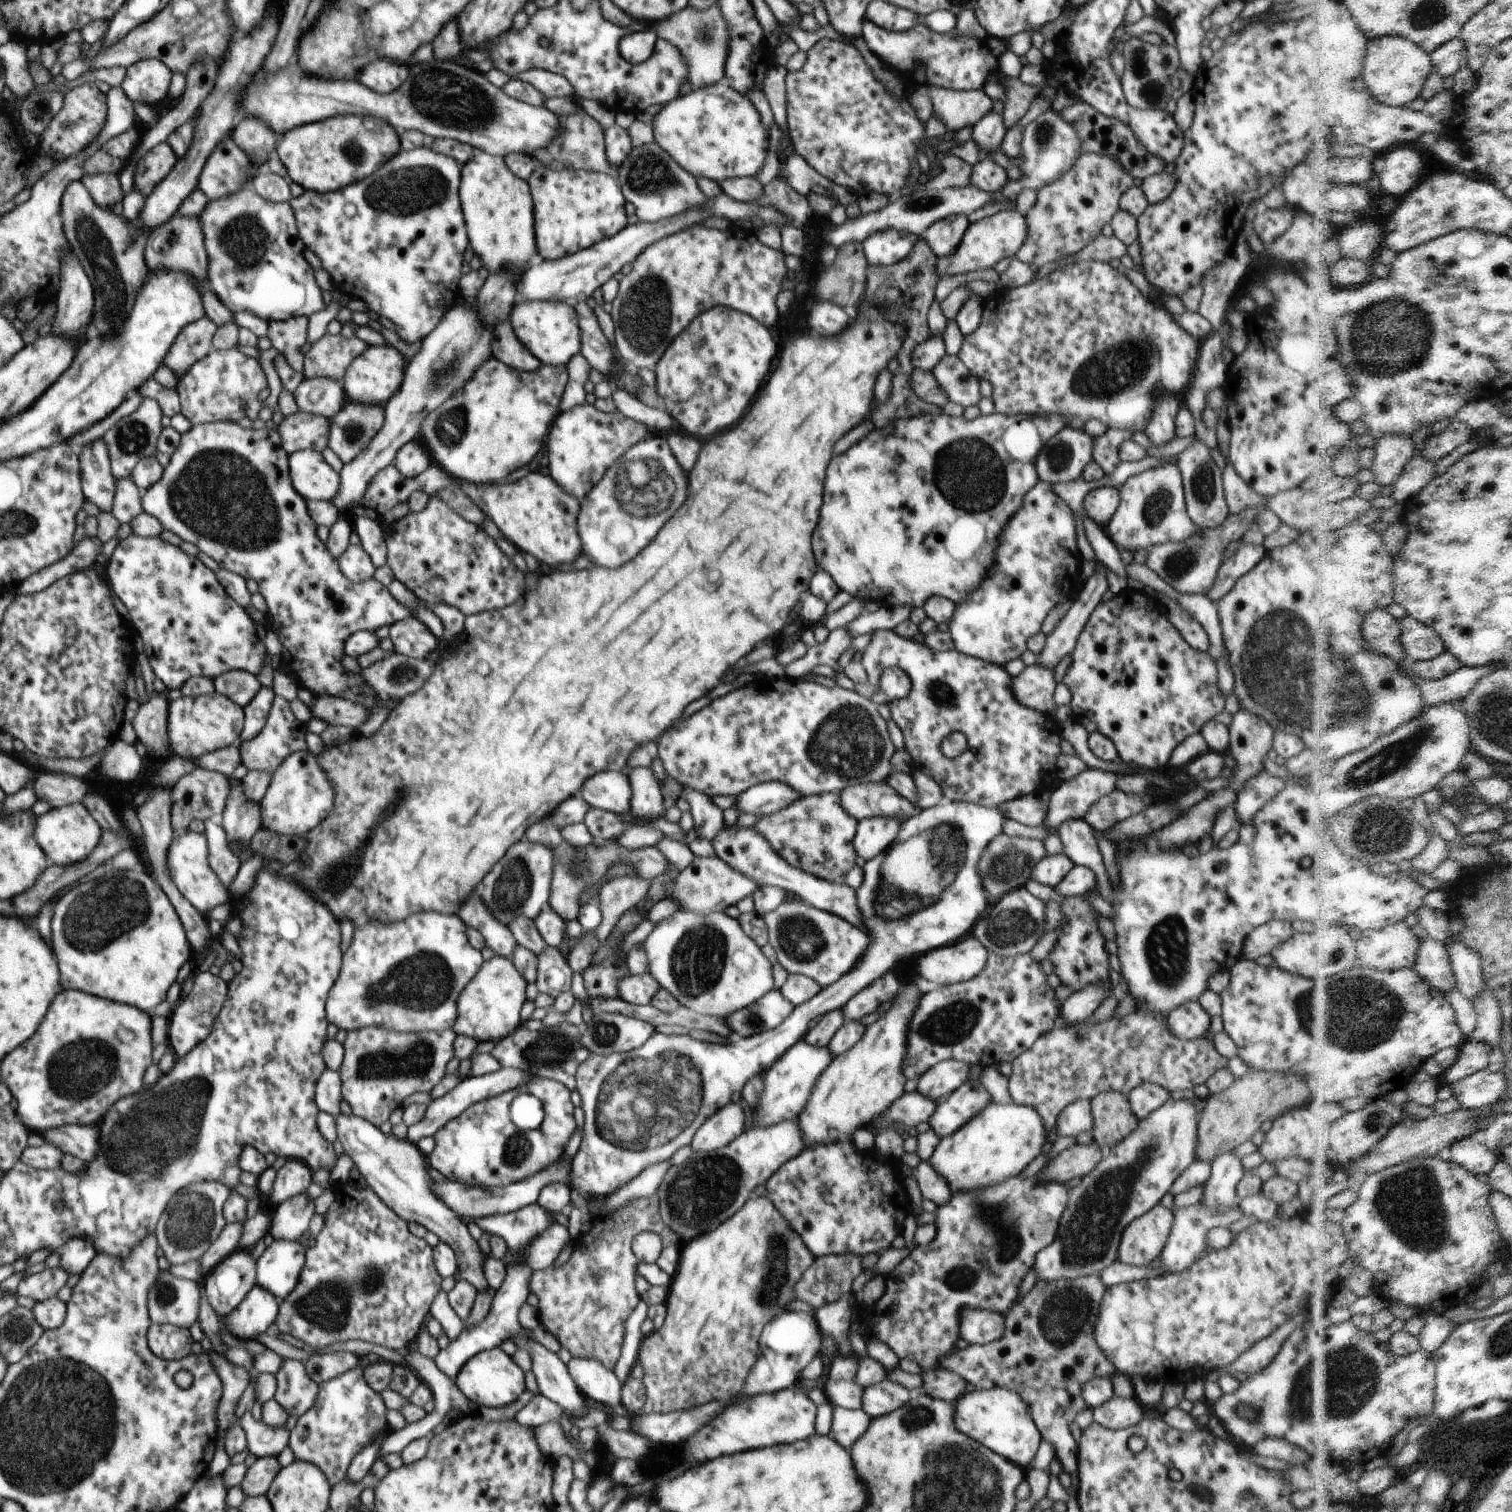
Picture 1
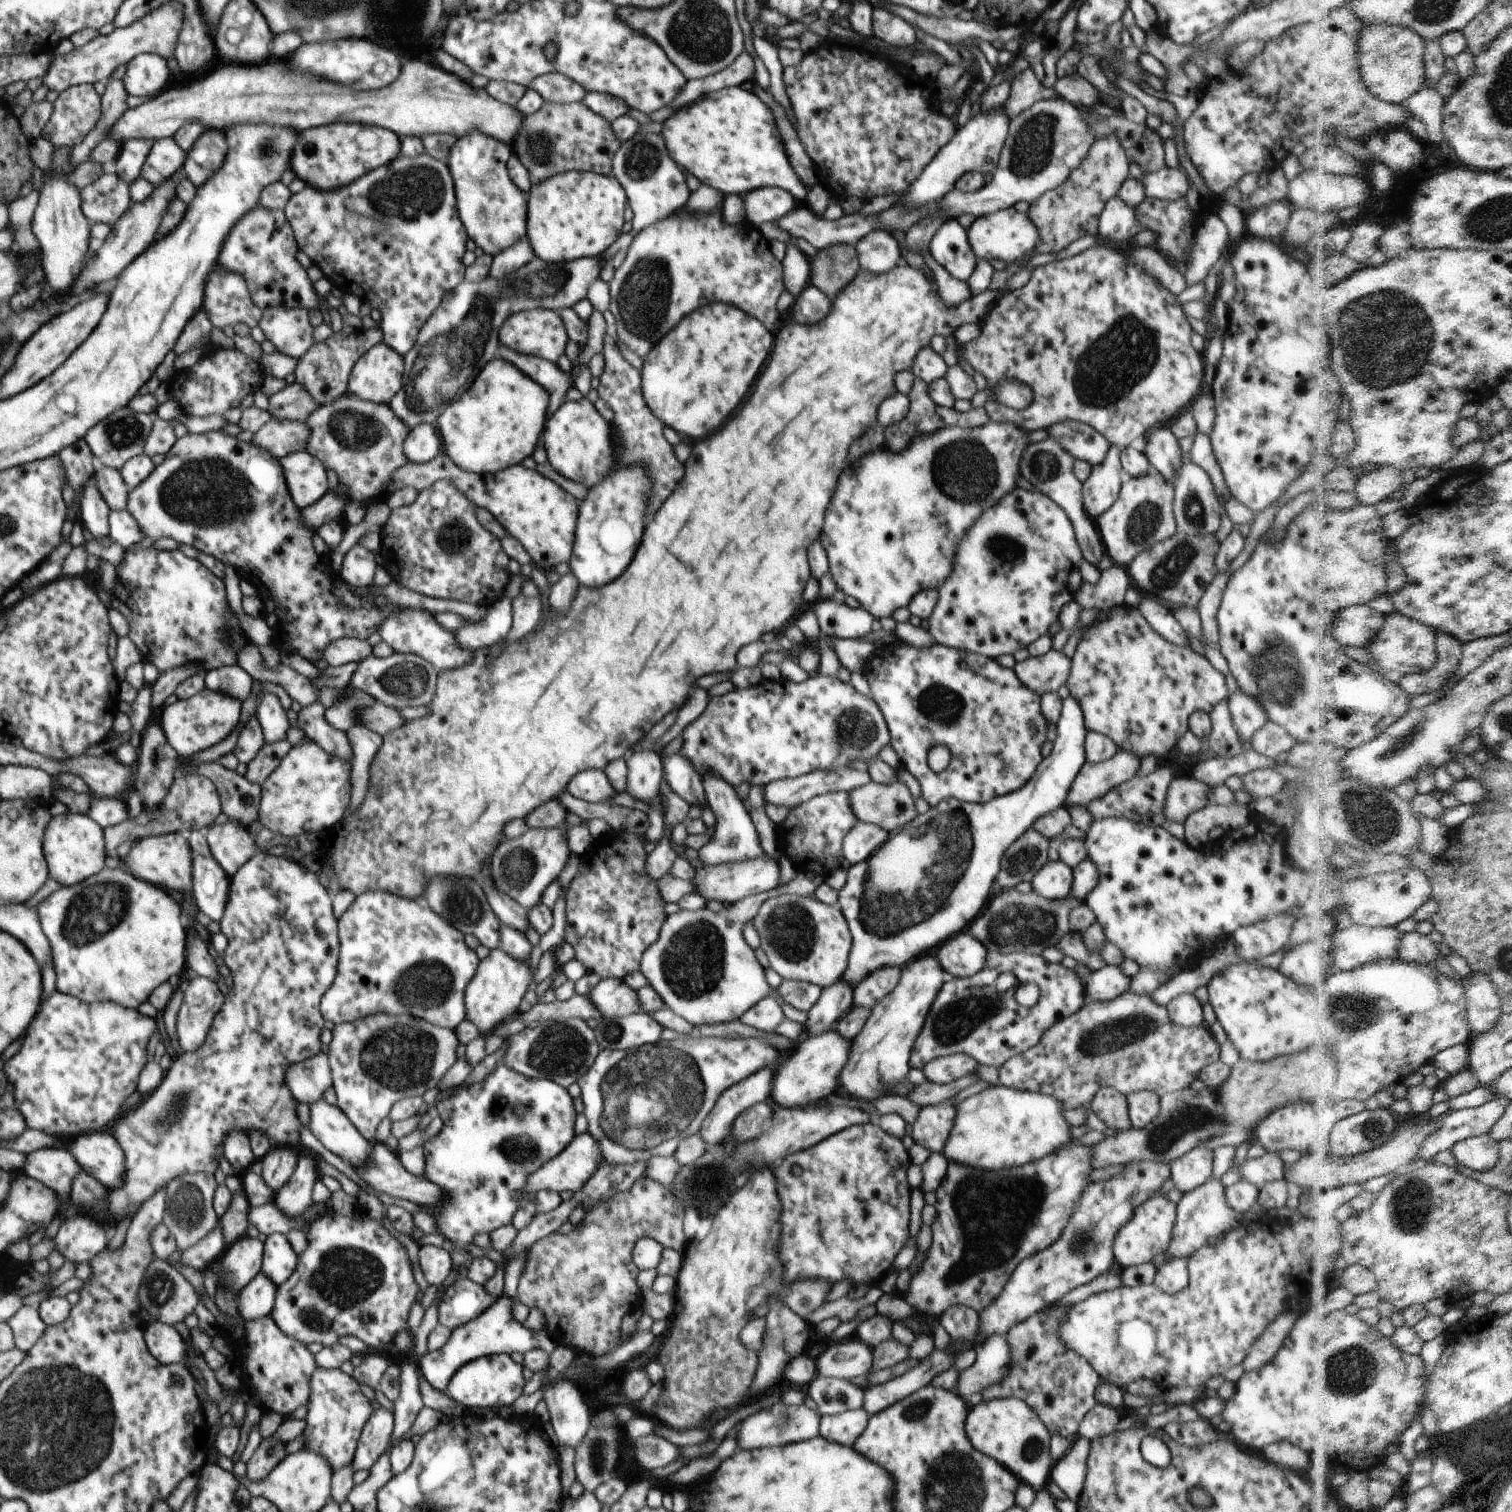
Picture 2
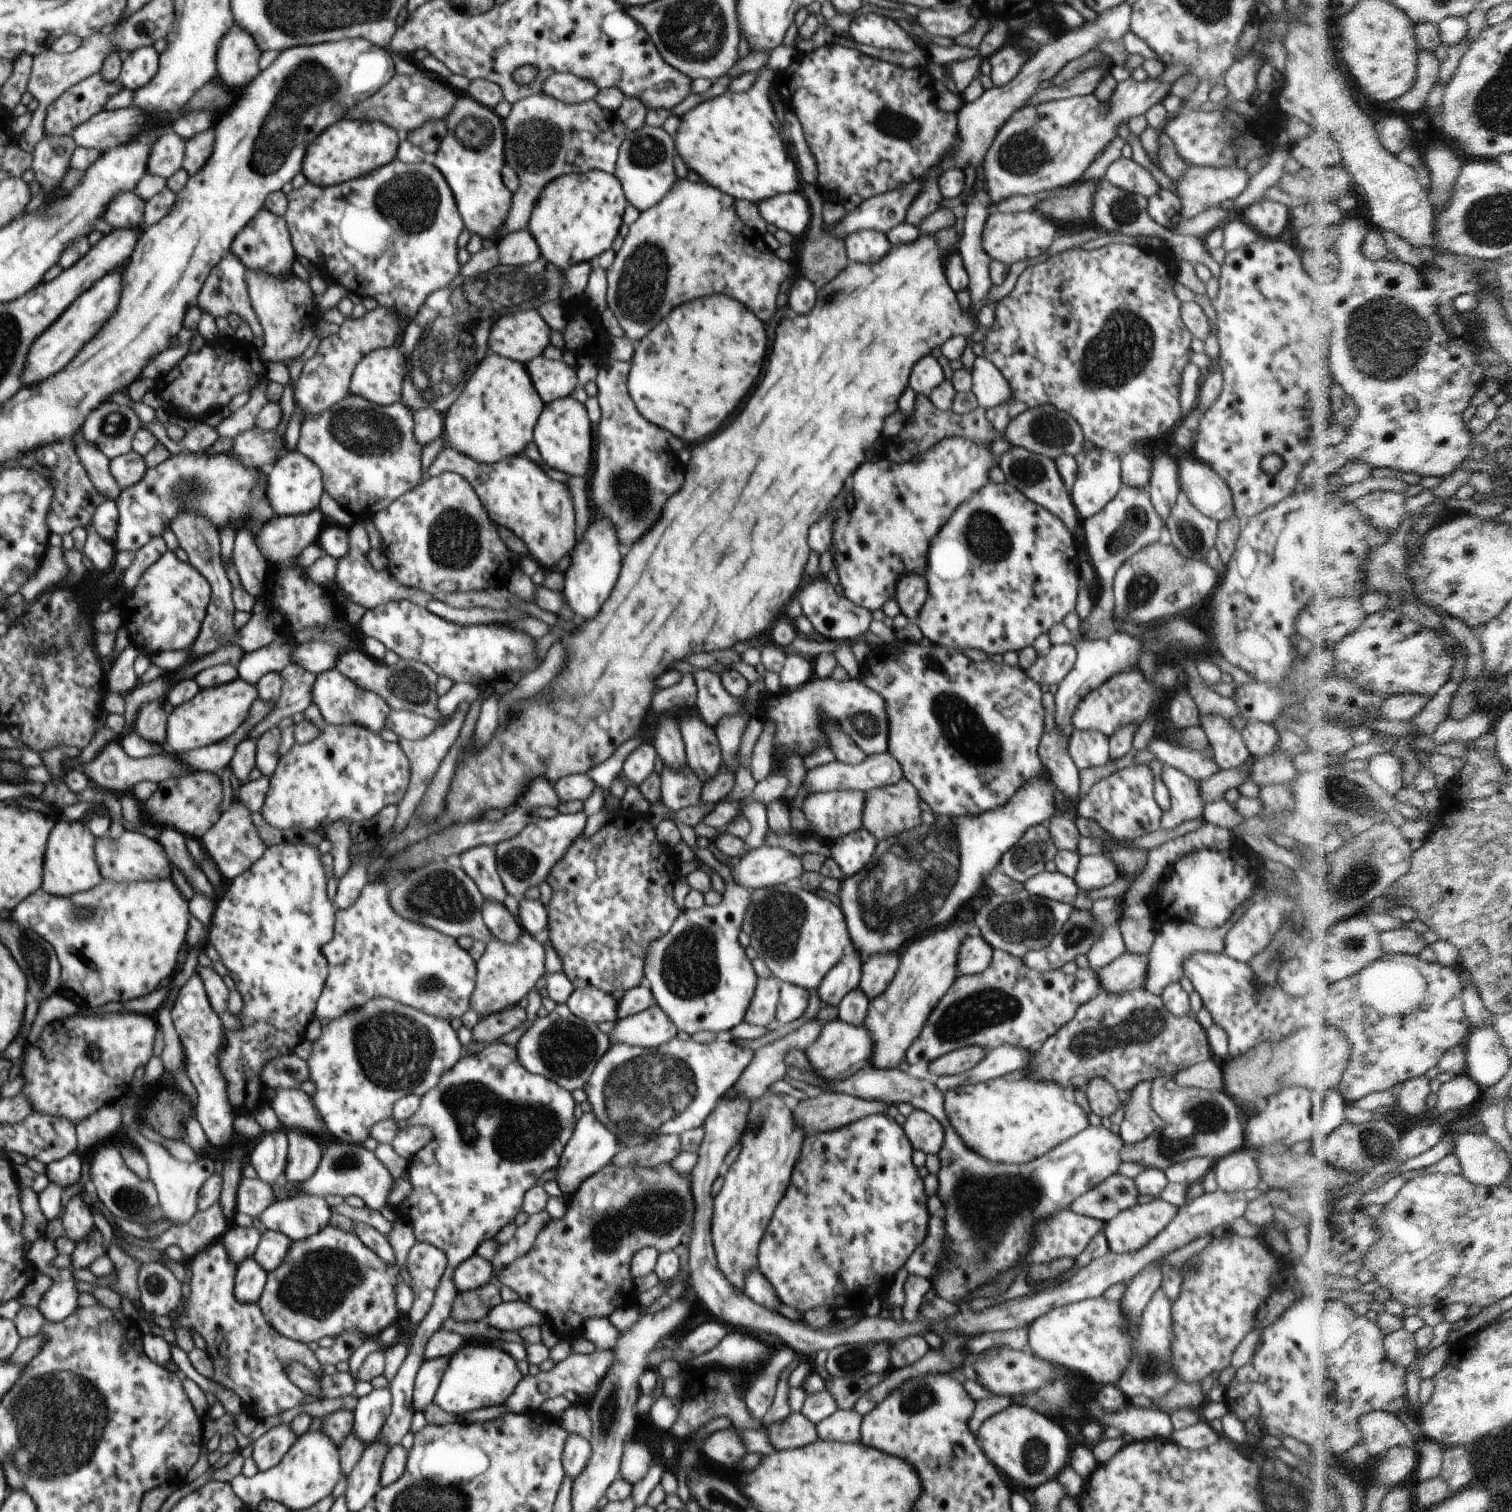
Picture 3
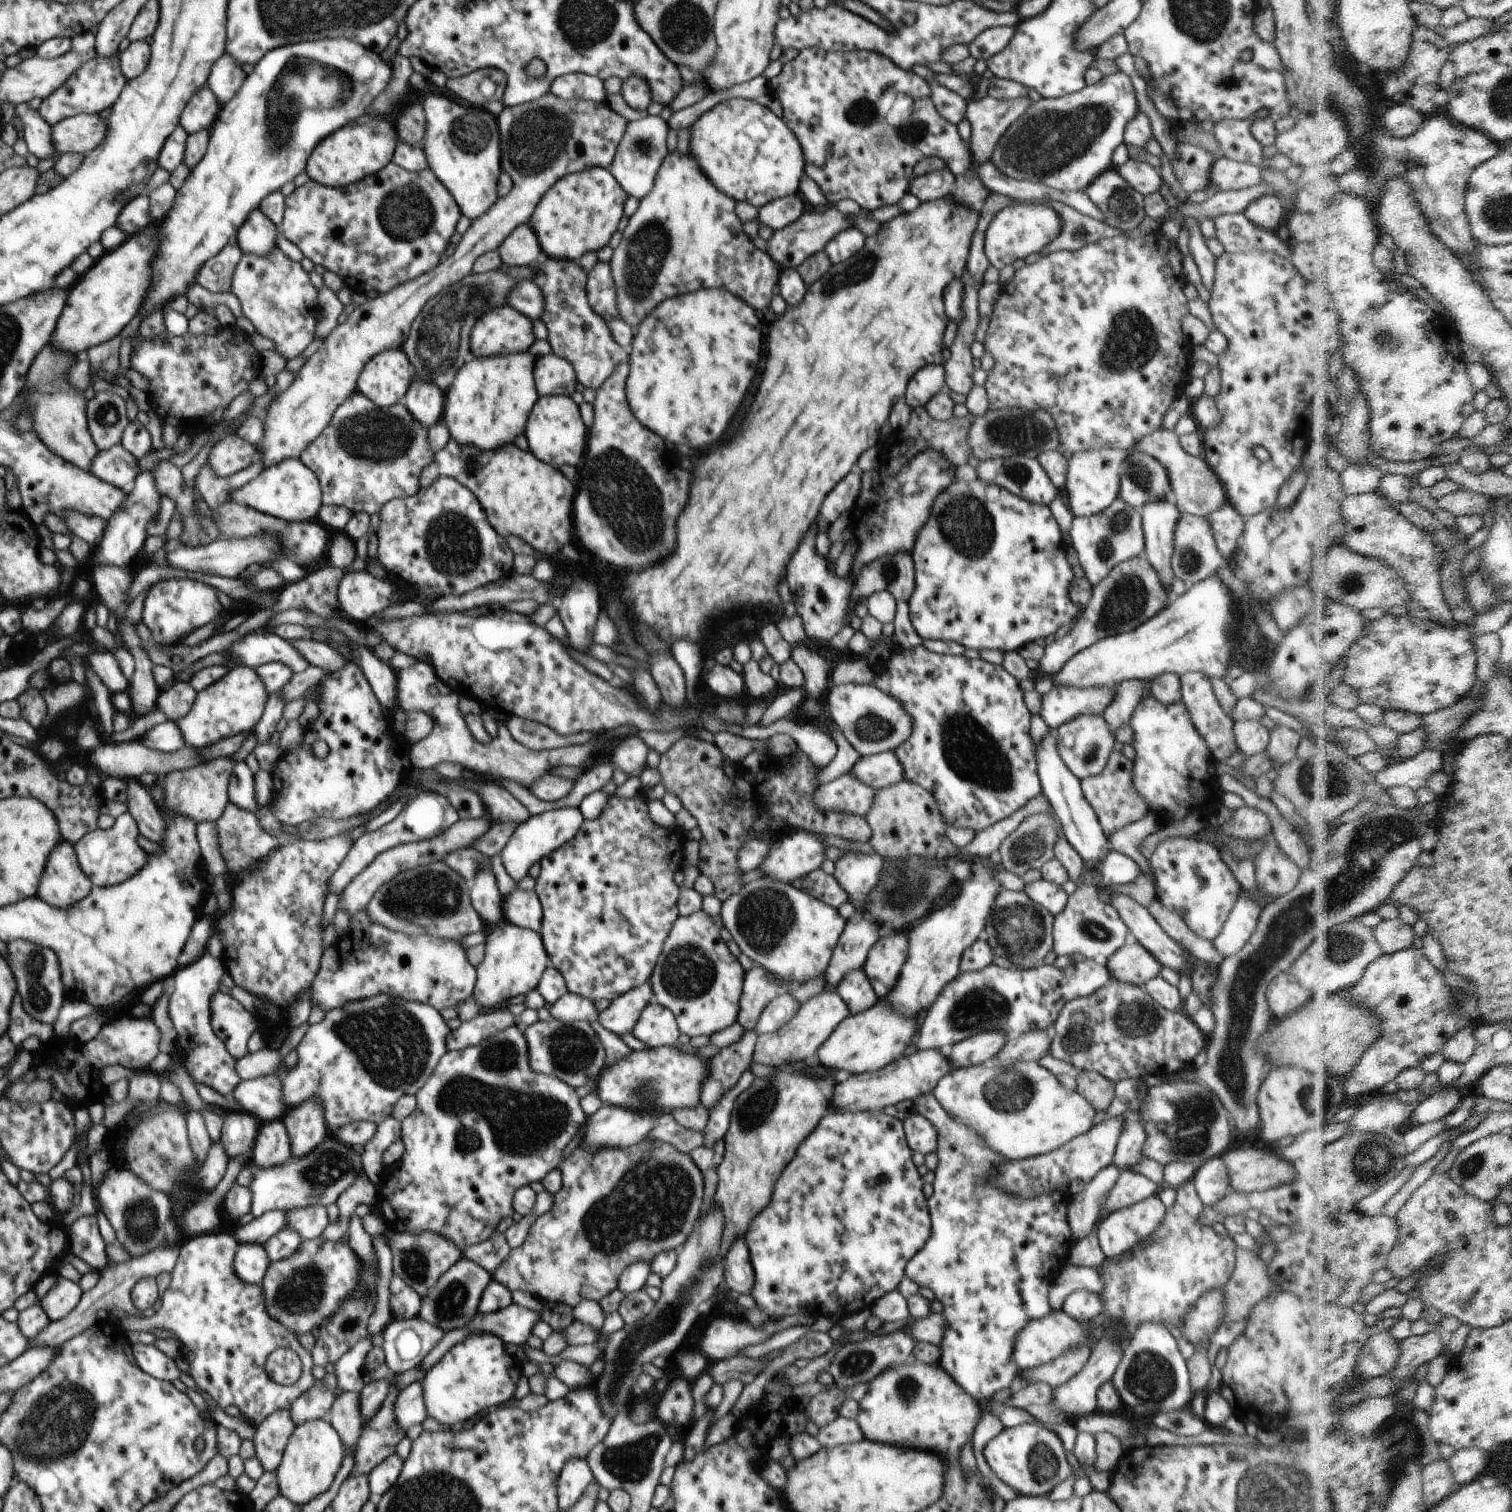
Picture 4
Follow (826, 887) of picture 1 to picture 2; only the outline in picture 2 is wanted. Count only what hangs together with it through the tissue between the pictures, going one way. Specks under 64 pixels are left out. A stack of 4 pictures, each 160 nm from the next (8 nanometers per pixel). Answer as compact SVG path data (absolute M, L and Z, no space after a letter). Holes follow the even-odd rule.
M709 771L701 781L706 793L707 803L716 817L711 839L697 851L700 860L707 865L745 861L748 859L765 858L758 832L745 809L742 800L738 798L736 788L730 786L722 777Z

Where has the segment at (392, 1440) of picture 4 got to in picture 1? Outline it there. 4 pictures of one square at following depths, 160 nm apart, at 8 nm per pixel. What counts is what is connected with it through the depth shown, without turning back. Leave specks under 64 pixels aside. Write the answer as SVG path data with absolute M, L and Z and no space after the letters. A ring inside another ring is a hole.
M531 1076L531 1079L521 1087L474 1103L436 1132L433 1136L435 1138L435 1147L427 1155L427 1162L433 1169L441 1172L450 1181L470 1186L505 1187L531 1177L553 1165L562 1157L566 1143L577 1130L573 1115L575 1107L572 1105L569 1093L570 1090L561 1082L554 1079ZM524 1093L534 1095L538 1100L541 1100L544 1108L545 1118L537 1129L522 1130L512 1122L510 1103L518 1095Z

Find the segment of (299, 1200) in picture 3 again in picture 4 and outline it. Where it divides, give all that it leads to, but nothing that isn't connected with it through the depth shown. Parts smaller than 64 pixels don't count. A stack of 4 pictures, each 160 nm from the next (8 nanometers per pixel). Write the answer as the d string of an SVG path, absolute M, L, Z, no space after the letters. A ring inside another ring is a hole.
M315 1204L302 1208L293 1208L285 1211L285 1226L297 1232L304 1241L312 1240L322 1236L326 1227L331 1223L327 1207Z

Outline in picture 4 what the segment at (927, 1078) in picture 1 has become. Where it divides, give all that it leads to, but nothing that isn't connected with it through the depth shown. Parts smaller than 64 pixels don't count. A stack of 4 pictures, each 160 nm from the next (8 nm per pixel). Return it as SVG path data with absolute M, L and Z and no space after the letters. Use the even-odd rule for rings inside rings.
M982 1031L964 1039L946 1052L953 1068L989 1064L1005 1046L1008 1038L1001 1031Z

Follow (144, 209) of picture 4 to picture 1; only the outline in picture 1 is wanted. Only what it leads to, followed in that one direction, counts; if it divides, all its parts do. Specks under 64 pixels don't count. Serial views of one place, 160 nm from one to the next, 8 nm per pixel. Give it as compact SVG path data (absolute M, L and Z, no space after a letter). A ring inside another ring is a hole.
M114 173L87 174L81 178L82 183L92 195L97 205L112 208L118 201L122 201L121 182Z

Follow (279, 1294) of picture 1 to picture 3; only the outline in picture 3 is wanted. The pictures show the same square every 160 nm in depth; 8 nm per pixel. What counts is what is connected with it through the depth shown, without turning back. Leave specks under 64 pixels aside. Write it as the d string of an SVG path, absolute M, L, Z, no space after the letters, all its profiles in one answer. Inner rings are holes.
M266 1229L255 1250L254 1260L267 1272L276 1270L288 1254L292 1241L285 1234Z

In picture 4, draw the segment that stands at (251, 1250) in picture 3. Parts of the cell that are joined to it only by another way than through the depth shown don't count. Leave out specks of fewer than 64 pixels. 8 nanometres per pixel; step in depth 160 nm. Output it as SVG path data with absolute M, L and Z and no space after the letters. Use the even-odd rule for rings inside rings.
M268 1211L262 1216L254 1217L246 1225L240 1225L235 1232L235 1238L240 1243L258 1243L263 1245L285 1226L285 1211Z

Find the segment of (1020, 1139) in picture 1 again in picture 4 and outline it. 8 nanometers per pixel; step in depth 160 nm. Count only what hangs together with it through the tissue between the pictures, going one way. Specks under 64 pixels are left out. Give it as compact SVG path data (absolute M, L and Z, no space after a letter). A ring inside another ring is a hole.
M1019 1062L1007 1067L989 1064L953 1068L934 1087L932 1094L952 1117L964 1123L987 1145L1008 1160L1048 1154L1094 1126L1093 1106L1078 1092L1065 1089L1050 1071L1037 1062Z

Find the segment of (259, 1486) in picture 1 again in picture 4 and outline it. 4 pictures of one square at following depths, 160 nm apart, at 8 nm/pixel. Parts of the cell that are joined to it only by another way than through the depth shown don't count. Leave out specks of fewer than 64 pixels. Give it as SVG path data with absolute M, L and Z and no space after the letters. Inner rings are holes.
M286 1409L273 1412L256 1427L253 1436L255 1455L265 1471L274 1472L278 1468L284 1449L296 1427L290 1410Z

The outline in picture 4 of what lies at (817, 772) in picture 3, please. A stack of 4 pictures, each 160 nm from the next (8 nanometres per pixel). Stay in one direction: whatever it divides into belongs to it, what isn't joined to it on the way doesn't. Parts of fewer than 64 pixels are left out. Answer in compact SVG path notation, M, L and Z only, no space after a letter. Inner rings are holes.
M894 751L861 757L849 773L875 791L897 785L905 779L902 765Z

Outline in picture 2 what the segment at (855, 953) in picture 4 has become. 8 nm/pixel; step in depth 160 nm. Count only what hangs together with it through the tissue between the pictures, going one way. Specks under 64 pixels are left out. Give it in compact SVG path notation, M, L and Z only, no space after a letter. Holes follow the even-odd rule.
M842 980L822 989L817 1003L807 1012L804 1024L808 1037L834 1030L853 1004L853 988Z

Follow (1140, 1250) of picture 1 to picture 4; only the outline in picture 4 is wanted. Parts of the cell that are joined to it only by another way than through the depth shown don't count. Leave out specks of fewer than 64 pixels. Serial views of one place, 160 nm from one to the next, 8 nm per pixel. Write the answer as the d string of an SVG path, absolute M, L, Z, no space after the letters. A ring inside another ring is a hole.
M1156 1194L1110 1213L1097 1230L1106 1258L1114 1259L1144 1241L1162 1224L1166 1211Z

